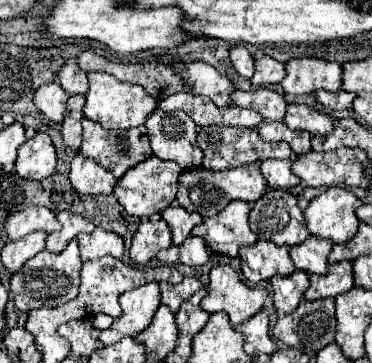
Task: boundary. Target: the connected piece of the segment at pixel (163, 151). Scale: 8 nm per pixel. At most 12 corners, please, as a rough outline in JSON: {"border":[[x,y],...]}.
{"border":[[181,111],[145,121],[153,155],[183,169],[203,161],[197,125]]}

